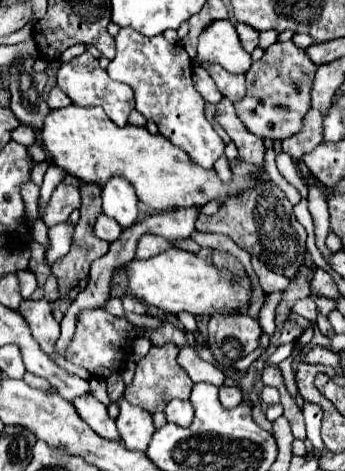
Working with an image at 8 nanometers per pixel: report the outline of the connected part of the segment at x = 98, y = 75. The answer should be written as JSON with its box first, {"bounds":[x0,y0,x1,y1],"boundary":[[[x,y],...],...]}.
{"bounds":[57,52,135,126],"boundary":[[[89,52],[73,58],[71,62],[61,64],[61,68],[57,72],[57,86],[77,106],[101,106],[109,114],[109,118],[119,126],[127,124],[127,116],[135,108],[133,90],[127,84],[119,84],[119,82],[111,80],[109,74],[99,66],[99,62]]]}

